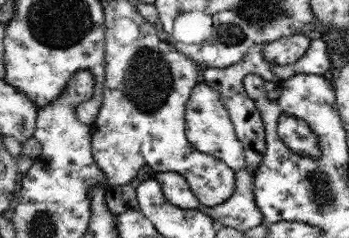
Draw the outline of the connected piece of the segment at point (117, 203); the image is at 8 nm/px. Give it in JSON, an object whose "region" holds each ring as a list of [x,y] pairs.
{"region":[[[145,165],[130,183],[121,186],[107,185],[105,189],[105,200],[106,205],[109,207],[108,211],[110,211],[112,215],[117,216],[120,215],[120,213],[124,213],[124,211],[128,211],[128,209],[138,208],[139,203],[137,202],[135,189],[143,181],[154,178],[155,175],[155,171],[149,168],[148,165]]]}

